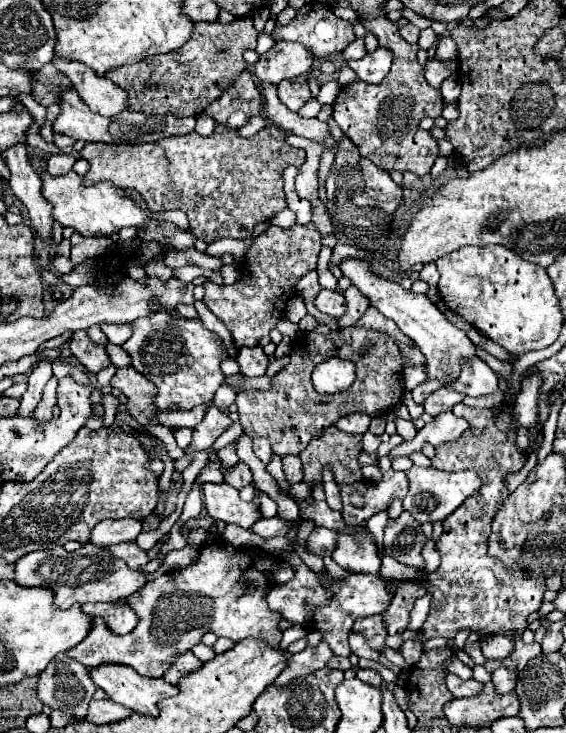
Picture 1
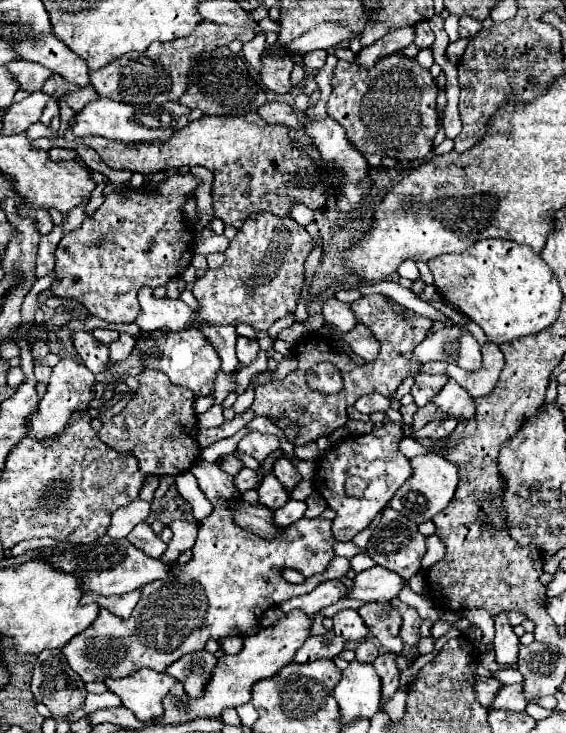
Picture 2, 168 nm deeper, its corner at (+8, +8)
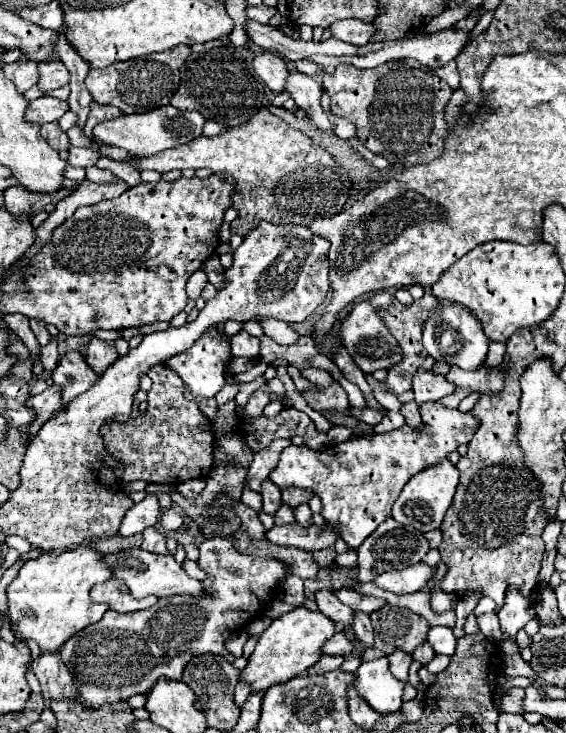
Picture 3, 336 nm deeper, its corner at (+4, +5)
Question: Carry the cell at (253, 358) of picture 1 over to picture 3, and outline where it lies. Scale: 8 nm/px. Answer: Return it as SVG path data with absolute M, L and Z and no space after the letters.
M239 331L231 337L231 357L257 357L259 355L259 339L251 337L247 331Z

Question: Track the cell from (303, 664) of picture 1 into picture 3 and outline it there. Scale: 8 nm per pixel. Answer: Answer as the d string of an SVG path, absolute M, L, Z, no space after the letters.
M335 633L331 639L327 639L321 647L321 655L349 655L353 651L353 645L347 641L343 633Z

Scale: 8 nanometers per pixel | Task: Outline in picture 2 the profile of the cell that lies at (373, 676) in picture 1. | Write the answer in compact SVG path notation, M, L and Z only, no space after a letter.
M363 640L359 642L359 646L355 648L355 654L357 654L357 660L359 662L373 662L377 658L377 646L371 642L371 640Z

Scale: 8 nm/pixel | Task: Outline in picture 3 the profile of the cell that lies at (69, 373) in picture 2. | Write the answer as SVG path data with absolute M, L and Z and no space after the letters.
M71 351L59 359L55 371L51 373L51 379L61 389L63 405L67 405L77 395L91 389L99 377L91 371L91 367L85 363L85 357L81 353Z

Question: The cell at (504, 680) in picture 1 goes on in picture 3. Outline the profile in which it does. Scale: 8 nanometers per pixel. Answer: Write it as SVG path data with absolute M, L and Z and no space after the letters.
M511 587L511 591L507 591L505 605L499 609L497 615L501 621L501 631L509 637L515 637L517 631L523 629L535 617L535 607L527 603L527 599L523 599L523 595L515 591L515 587Z

